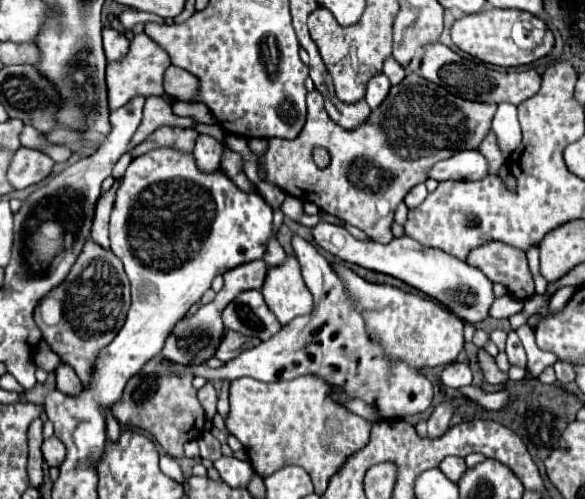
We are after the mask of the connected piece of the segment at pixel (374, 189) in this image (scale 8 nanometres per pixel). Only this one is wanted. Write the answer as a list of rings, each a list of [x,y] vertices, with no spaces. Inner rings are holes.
[[[407,74],[405,80],[391,88],[385,102],[371,112],[371,118],[361,124],[357,130],[345,130],[337,126],[323,106],[323,96],[313,90],[307,94],[307,106],[309,106],[309,118],[301,130],[301,134],[295,140],[283,140],[283,138],[269,138],[265,154],[259,156],[259,164],[265,166],[265,180],[273,186],[279,186],[283,192],[303,198],[303,202],[315,202],[321,210],[327,214],[333,214],[351,226],[357,226],[363,230],[369,238],[375,242],[387,244],[393,240],[391,224],[395,222],[395,208],[403,202],[405,194],[425,182],[429,178],[429,168],[453,156],[459,150],[471,150],[475,144],[481,144],[481,138],[489,134],[491,120],[495,116],[497,104],[483,104],[483,102],[471,102],[463,100],[459,96],[449,94],[445,88],[425,80],[419,74]],[[315,148],[325,148],[331,156],[329,166],[319,168],[313,160]]]

